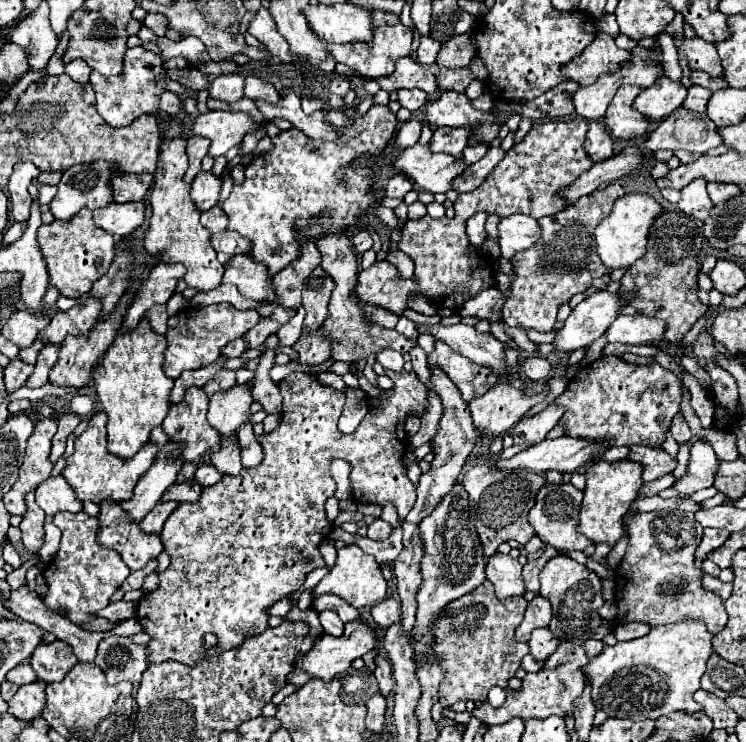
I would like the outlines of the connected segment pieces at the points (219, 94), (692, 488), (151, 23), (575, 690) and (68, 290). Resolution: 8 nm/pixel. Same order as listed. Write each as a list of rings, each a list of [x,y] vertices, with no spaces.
[[[227,74],[213,80],[209,88],[209,98],[223,100],[223,102],[235,102],[243,96],[243,76],[239,74]]]
[[[699,440],[691,448],[687,472],[681,478],[677,478],[671,488],[677,490],[679,494],[691,496],[697,490],[709,488],[713,484],[715,472],[717,472],[717,456],[709,442]]]
[[[148,12],[144,18],[144,25],[151,28],[157,36],[164,37],[166,31],[169,29],[167,18],[160,13]]]
[[[561,642],[557,646],[557,650],[547,658],[545,666],[539,672],[527,674],[523,678],[521,690],[507,688],[507,700],[501,708],[493,708],[489,702],[483,702],[479,708],[473,708],[473,712],[465,710],[461,714],[445,708],[443,716],[455,718],[457,722],[463,722],[463,724],[467,724],[471,716],[475,716],[483,724],[489,724],[489,726],[491,724],[503,724],[511,718],[523,718],[525,720],[525,718],[531,718],[531,714],[557,714],[561,718],[573,716],[575,700],[583,694],[583,688],[585,688],[585,678],[581,674],[581,666],[585,666],[587,662],[589,662],[589,658],[587,658],[583,646],[577,646],[577,644],[571,644],[571,642]]]
[[[79,210],[71,220],[53,220],[49,226],[41,226],[37,234],[41,254],[45,256],[49,270],[49,284],[61,292],[61,296],[79,298],[87,294],[93,284],[109,270],[115,256],[115,240],[105,230],[93,224],[91,210]]]

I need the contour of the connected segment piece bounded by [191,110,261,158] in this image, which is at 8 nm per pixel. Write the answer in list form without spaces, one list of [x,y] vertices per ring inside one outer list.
[[[213,110],[209,114],[201,114],[193,122],[191,134],[209,138],[211,140],[209,156],[217,158],[217,156],[223,156],[229,148],[237,146],[243,140],[243,136],[257,126],[261,126],[261,124],[253,122],[247,114]]]

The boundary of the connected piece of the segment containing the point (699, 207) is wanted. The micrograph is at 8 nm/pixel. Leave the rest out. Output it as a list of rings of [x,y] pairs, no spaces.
[[[703,178],[693,180],[691,184],[687,184],[681,190],[681,200],[679,200],[679,210],[683,210],[685,214],[697,218],[697,220],[705,220],[709,218],[709,210],[713,208],[713,202],[705,190],[705,182]]]

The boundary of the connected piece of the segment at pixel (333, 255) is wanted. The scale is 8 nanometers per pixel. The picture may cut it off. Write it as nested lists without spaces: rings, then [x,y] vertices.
[[[337,232],[337,234],[325,234],[315,240],[319,252],[321,252],[321,268],[335,280],[335,290],[331,294],[329,302],[329,312],[331,316],[325,322],[325,332],[333,338],[333,360],[343,360],[343,362],[353,362],[357,364],[359,360],[367,360],[369,354],[377,354],[381,350],[399,350],[401,354],[409,352],[413,342],[409,342],[403,334],[397,330],[383,328],[375,322],[371,322],[365,316],[363,304],[357,300],[355,288],[357,288],[357,272],[359,272],[359,260],[353,252],[353,244],[347,236],[347,232]]]

